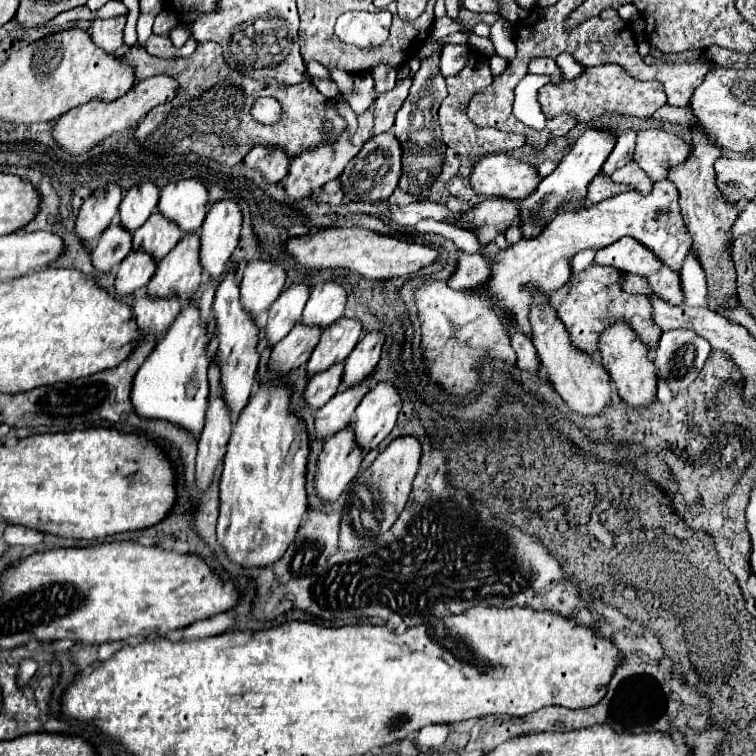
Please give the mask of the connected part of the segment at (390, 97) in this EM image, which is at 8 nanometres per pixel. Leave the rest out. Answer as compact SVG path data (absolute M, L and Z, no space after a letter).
M408 74L404 80L400 80L390 92L380 94L372 106L374 110L374 134L382 134L388 132L394 126L394 116L396 116L396 108L400 110L400 106L404 104L408 90L412 84L412 74Z

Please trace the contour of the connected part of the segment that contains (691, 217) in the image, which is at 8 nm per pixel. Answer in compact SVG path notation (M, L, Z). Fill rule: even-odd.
M698 122L692 124L692 152L690 156L678 164L668 168L666 178L676 184L680 192L680 208L686 222L688 232L692 234L692 244L696 246L696 252L700 254L700 262L704 270L708 270L708 286L714 302L724 302L728 298L736 298L736 272L734 264L730 260L730 242L728 242L728 230L738 218L738 204L728 202L714 178L714 162L718 156L722 156L720 146L716 146L704 132L700 132Z

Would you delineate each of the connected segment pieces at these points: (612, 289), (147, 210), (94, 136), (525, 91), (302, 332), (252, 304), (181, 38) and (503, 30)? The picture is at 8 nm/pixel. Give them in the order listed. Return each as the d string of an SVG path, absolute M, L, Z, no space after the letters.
M592 262L586 270L582 270L578 274L570 274L568 296L558 306L558 318L564 322L566 330L570 332L572 344L584 352L594 354L600 332L604 330L604 326L610 326L616 320L630 322L632 328L636 330L636 334L640 336L640 340L650 348L656 346L656 342L662 334L660 328L654 326L654 322L650 318L652 312L648 310L648 302L644 302L644 298L632 298L632 294L624 294L624 290L620 290L618 274L620 274L620 270L616 270L612 266L600 266L596 262Z
M142 182L138 186L132 186L126 190L122 202L120 202L120 222L126 226L126 230L136 232L146 220L148 214L152 214L158 206L158 188L152 182Z
M158 74L158 76L146 78L144 82L134 84L122 98L116 98L112 102L102 102L102 100L94 98L92 102L86 102L84 106L76 106L76 110L70 110L56 122L54 140L70 154L82 154L82 152L90 150L92 146L96 146L106 136L114 134L118 130L124 130L132 124L138 124L142 120L142 116L146 116L154 106L170 102L176 96L176 90L178 90L178 82L172 76Z
M528 74L524 80L516 86L516 98L514 98L514 116L524 122L526 126L532 126L536 130L544 128L546 116L538 102L538 90L548 82L548 76L534 76Z
M298 322L290 330L290 334L274 346L270 368L276 370L280 376L286 376L288 370L306 364L320 336L322 336L320 326L304 326L302 322Z
M266 260L250 262L244 270L244 278L242 278L242 284L240 284L242 304L248 310L248 314L252 314L256 318L262 310L268 310L270 304L280 296L280 292L284 288L284 282L286 282L286 270L282 266L266 262Z
M176 26L176 28L172 28L170 30L170 34L168 34L168 38L172 40L172 44L176 46L176 48L180 48L188 38L190 38L190 30L188 28L184 28L184 26Z
M501 17L498 22L494 22L490 26L490 40L494 44L494 50L498 56L502 56L506 60L512 60L516 56L516 44L507 30L511 24L509 20Z

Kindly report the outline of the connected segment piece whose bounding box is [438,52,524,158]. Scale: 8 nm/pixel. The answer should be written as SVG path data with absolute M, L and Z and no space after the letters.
M474 52L468 58L468 64L462 72L458 72L452 78L446 78L448 84L448 96L442 102L440 110L438 110L438 120L442 126L442 140L448 148L452 148L456 154L460 156L474 156L474 158L482 158L486 154L498 154L498 152L508 152L514 148L524 146L524 136L520 134L506 134L506 132L498 132L498 130L490 130L490 128L478 128L474 122L468 120L466 116L466 106L472 100L472 94L476 94L476 90L482 90L484 86L488 86L494 80L494 76L490 74L490 66L486 62L484 56L480 56L478 52Z

